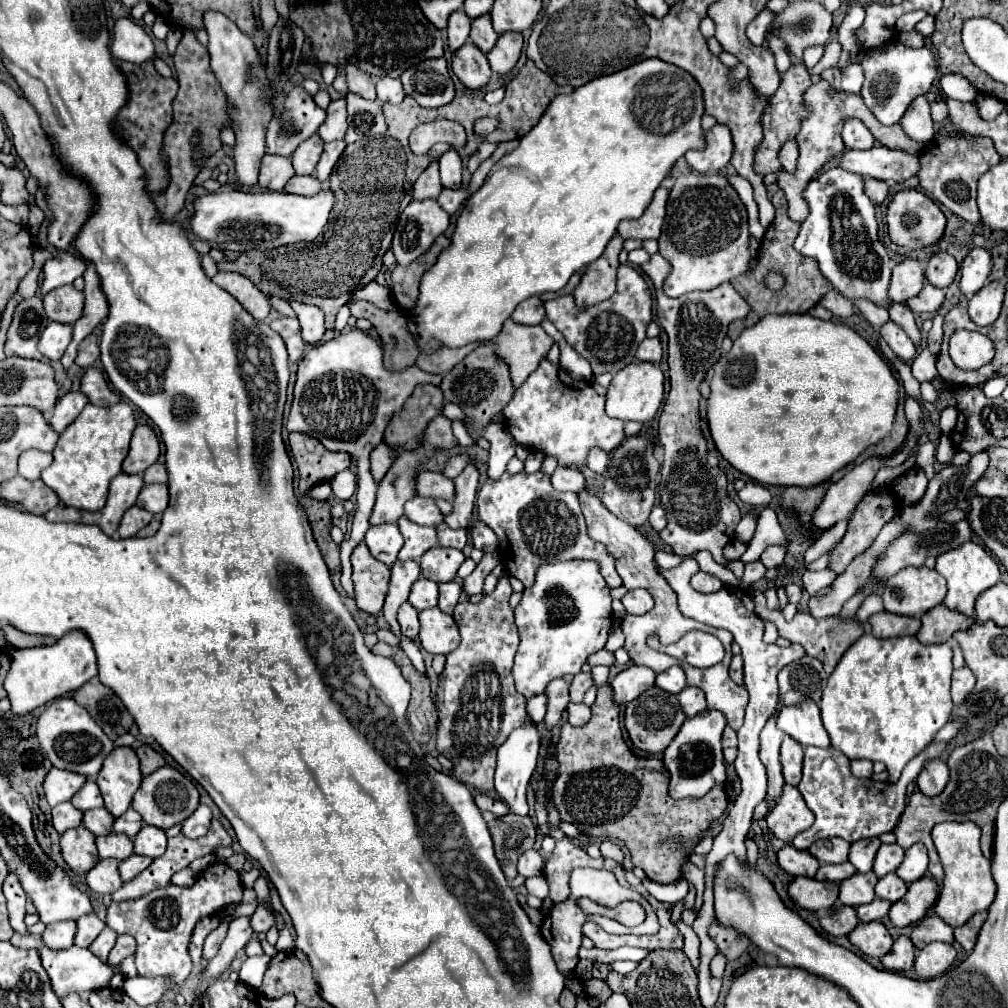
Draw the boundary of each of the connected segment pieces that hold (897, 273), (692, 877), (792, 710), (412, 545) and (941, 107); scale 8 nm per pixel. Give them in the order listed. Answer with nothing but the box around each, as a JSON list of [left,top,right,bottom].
[[889,259,925,303],[682,860,705,914],[777,701,829,747],[399,517,439,561],[931,101,947,123]]

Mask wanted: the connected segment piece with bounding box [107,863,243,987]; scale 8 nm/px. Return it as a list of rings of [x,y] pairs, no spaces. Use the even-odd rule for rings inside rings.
[[[213,863],[201,875],[197,875],[193,887],[167,885],[143,895],[137,901],[111,903],[107,909],[107,925],[115,933],[127,933],[137,941],[137,971],[143,977],[167,977],[173,987],[181,985],[191,973],[193,961],[189,957],[189,939],[197,921],[205,915],[215,915],[229,905],[239,905],[243,897],[243,885],[239,873],[227,863]]]

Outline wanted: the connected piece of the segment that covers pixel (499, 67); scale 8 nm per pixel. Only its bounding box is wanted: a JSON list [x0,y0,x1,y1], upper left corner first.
[491,33,523,73]

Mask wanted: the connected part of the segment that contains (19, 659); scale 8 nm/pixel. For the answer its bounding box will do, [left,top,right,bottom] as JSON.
[5,631,97,715]

